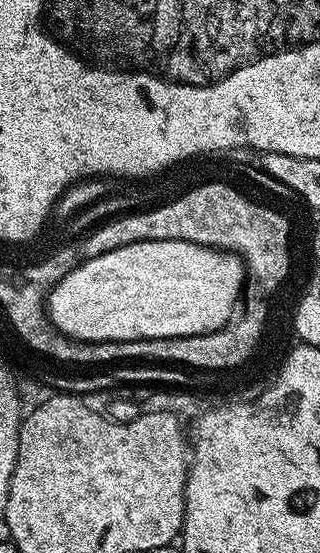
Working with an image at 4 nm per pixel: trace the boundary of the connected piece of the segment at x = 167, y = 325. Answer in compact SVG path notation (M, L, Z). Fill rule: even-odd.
M146 240L132 245L117 247L111 251L91 254L82 264L71 266L67 275L56 284L46 297L46 314L60 334L71 341L86 343L132 342L137 339L179 339L185 335L206 335L217 331L220 325L231 320L235 314L234 306L238 303L238 294L243 294L248 272L241 259L233 251L220 251L217 247L205 247L184 240Z

